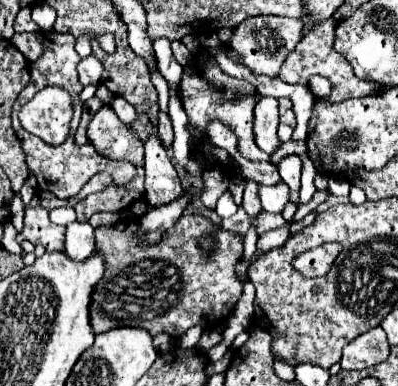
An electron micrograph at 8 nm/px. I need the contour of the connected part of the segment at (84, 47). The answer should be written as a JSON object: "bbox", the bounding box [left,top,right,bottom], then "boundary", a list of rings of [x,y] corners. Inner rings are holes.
{"bbox":[75,34,92,58],"boundary":[[[84,34],[76,39],[75,50],[79,54],[80,58],[85,58],[89,56],[92,52],[90,41],[92,35]]]}

